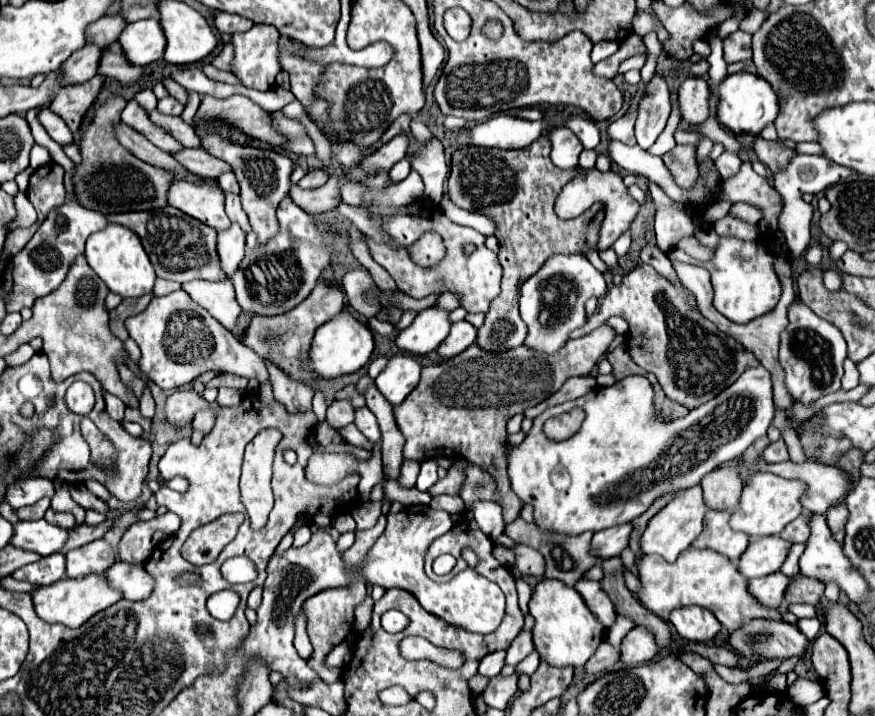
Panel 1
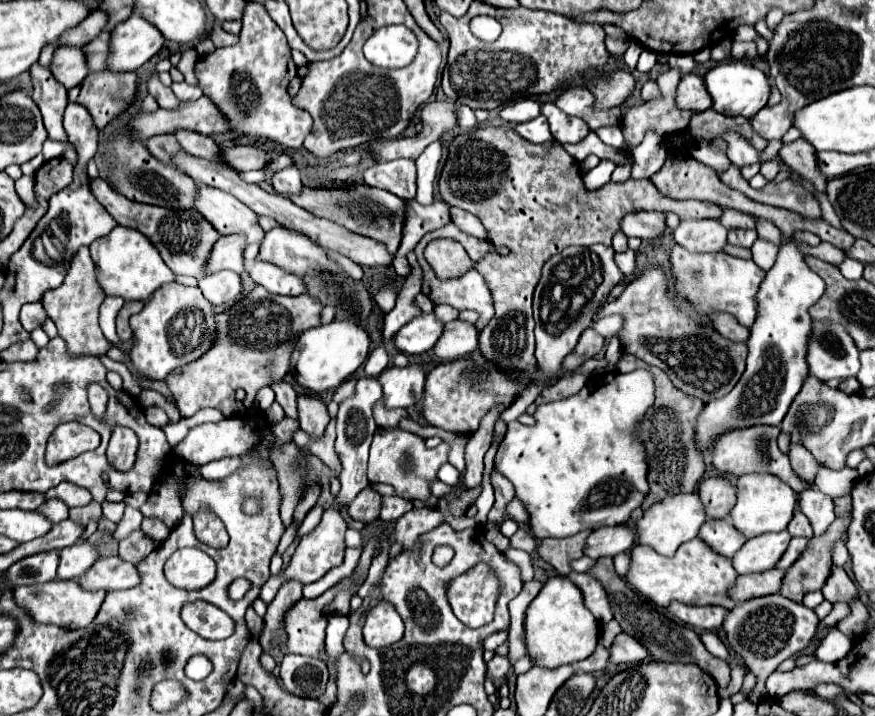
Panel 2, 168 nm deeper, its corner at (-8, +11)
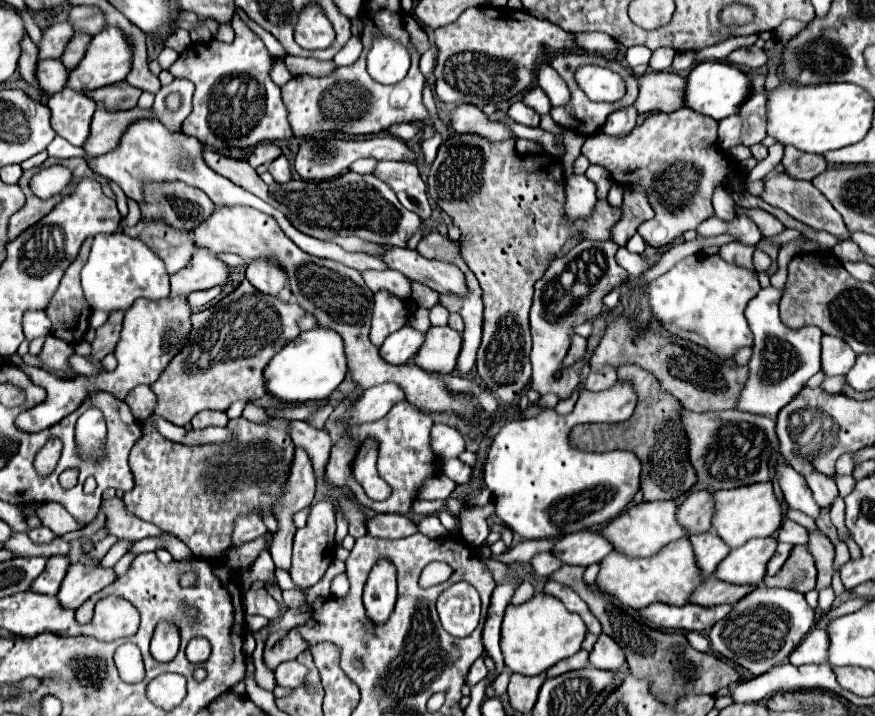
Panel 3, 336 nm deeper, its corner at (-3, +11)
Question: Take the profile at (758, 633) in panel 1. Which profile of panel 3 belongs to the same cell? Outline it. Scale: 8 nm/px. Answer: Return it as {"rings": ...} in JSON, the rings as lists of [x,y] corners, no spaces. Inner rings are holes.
{"rings":[[[761,584],[757,590],[741,598],[733,610],[711,628],[709,642],[713,652],[743,666],[751,676],[761,676],[785,662],[813,626],[815,612],[809,608],[801,592]]]}

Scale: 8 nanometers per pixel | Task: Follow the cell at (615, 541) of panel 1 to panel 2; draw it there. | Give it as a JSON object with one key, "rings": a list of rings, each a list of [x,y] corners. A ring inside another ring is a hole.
{"rings":[[[604,526],[594,530],[586,538],[584,556],[598,560],[602,556],[614,558],[620,552],[628,552],[634,544],[634,530],[630,526]]]}

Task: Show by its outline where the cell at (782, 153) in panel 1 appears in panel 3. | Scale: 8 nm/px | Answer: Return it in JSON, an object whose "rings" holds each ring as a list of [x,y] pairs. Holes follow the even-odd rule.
{"rings":[[[785,148],[783,166],[785,172],[789,172],[793,178],[799,180],[813,180],[827,168],[827,162],[823,155],[799,152],[797,148]]]}

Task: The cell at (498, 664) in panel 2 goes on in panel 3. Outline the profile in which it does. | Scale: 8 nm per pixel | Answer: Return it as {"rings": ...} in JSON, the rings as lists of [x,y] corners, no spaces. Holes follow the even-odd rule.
{"rings":[[[479,658],[473,666],[471,666],[471,670],[469,670],[469,676],[467,676],[467,684],[469,686],[473,686],[473,684],[477,684],[479,680],[483,680],[487,676],[487,666],[485,666],[485,662],[483,662],[483,658]]]}

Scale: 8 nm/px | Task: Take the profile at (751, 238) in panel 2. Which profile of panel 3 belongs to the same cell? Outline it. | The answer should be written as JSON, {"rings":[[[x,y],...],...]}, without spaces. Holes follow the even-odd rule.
{"rings":[[[729,242],[719,248],[719,256],[723,256],[723,260],[741,264],[743,268],[751,268],[751,270],[753,270],[753,266],[751,266],[753,252],[755,252],[755,248],[743,244],[743,242]]]}

